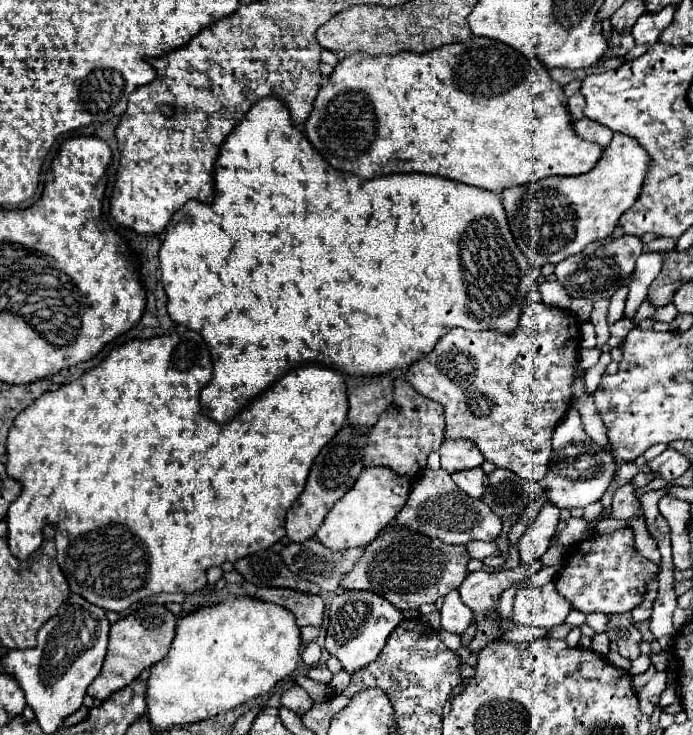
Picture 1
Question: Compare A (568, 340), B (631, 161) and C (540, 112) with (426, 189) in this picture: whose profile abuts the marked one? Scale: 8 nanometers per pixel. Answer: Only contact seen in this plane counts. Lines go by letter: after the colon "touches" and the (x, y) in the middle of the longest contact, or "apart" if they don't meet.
A: touches (469, 330)
B: touches (512, 232)
C: touches (391, 173)

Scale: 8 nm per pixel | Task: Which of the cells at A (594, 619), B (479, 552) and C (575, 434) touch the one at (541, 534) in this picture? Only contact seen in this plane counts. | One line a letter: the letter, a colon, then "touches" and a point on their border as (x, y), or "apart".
A: apart
B: apart
C: touches (553, 504)

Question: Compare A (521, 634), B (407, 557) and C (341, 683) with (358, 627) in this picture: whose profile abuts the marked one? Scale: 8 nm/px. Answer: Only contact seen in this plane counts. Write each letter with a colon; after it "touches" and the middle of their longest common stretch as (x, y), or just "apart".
A: apart
B: touches (376, 593)
C: touches (347, 671)

